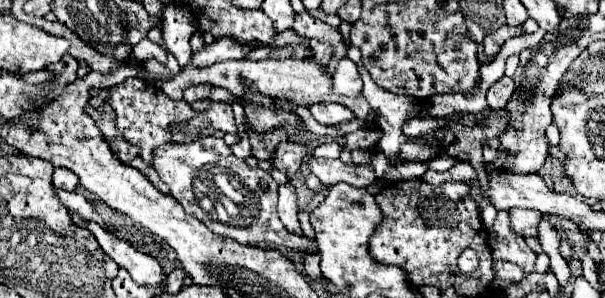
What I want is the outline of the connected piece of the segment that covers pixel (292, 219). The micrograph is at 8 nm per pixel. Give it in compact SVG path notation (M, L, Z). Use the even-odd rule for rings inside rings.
M292 183L280 185L278 193L280 193L278 215L280 215L282 223L288 229L288 233L294 233L294 235L300 237L302 235L302 229L300 229L300 223L298 223L298 197L296 197L294 185Z

